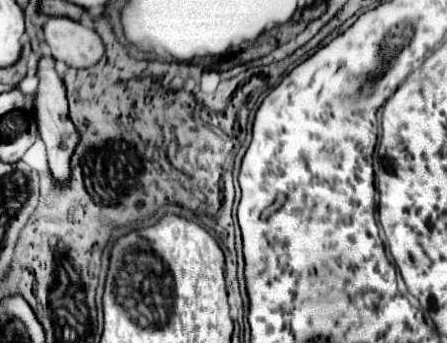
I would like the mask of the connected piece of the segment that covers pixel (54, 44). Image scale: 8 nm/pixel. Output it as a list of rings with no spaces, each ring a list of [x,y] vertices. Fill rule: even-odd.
[[[49,17],[43,25],[45,43],[51,55],[69,67],[91,67],[103,57],[99,35],[67,17]]]

